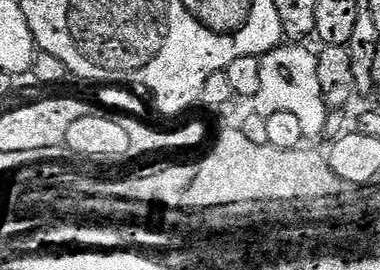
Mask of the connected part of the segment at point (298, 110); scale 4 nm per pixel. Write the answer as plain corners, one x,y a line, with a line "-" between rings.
284,42
281,43
279,48
275,48
274,50
270,50
267,54
260,57
260,65
262,66
262,83
260,85
260,89
258,90
258,94
254,97
254,104
256,104
256,108
254,108
255,115
268,117
272,114
277,113
291,113
294,114
295,117
302,122
302,130
304,131
305,137
310,141
316,140
320,135
323,134
324,131
328,128
328,116
330,116
330,109
326,106
326,102
322,96
322,85
318,82
318,55
315,51
311,52
310,49
304,48
308,46
301,46
296,42

